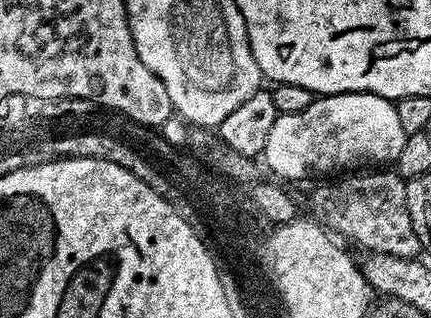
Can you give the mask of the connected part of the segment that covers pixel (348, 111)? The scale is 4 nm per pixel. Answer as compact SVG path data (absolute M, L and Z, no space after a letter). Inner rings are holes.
M339 92L336 96L320 95L297 114L279 115L277 122L273 122L273 130L269 130L269 142L265 146L262 159L265 164L267 160L266 167L271 167L280 176L276 177L283 182L307 180L310 176L327 178L344 170L358 169L360 166L390 165L401 154L407 137L407 132L401 130L401 122L397 118L397 110L392 101L372 92Z

